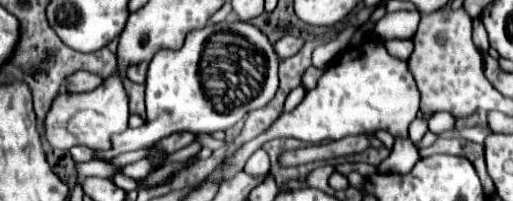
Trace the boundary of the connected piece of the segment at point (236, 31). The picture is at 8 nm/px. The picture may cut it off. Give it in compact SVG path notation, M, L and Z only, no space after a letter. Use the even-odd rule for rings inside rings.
M222 21L216 25L206 25L204 29L192 31L186 37L186 43L178 51L158 51L148 65L148 79L146 79L146 123L140 129L126 131L124 135L116 135L112 143L112 151L98 151L98 157L112 159L122 151L144 149L160 139L178 133L214 133L226 131L234 123L238 123L246 113L264 107L278 89L278 57L274 47L270 45L268 37L248 21Z

